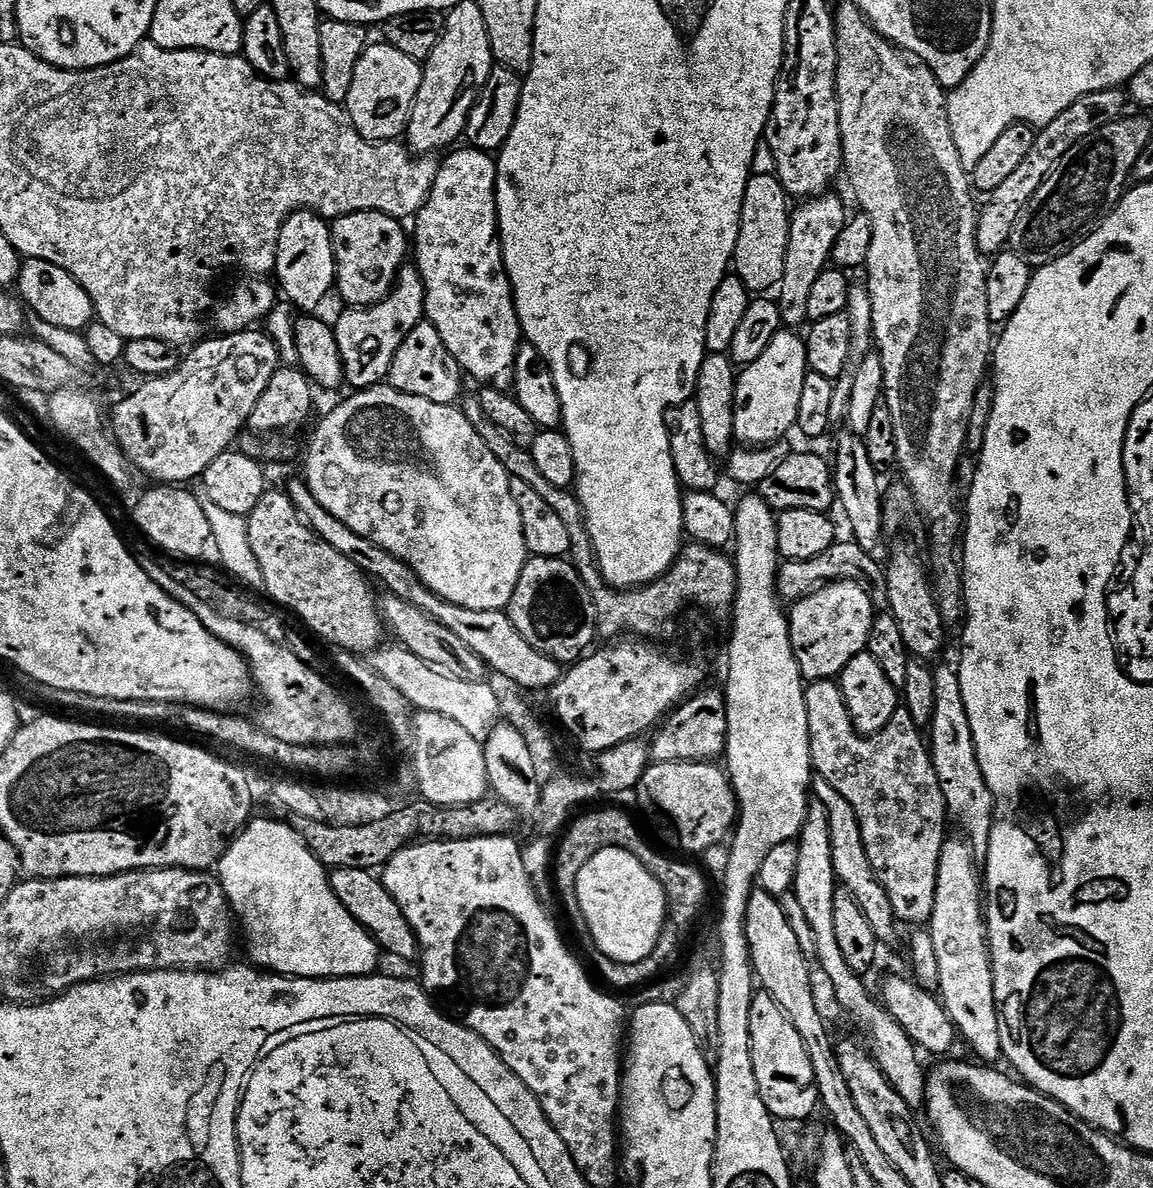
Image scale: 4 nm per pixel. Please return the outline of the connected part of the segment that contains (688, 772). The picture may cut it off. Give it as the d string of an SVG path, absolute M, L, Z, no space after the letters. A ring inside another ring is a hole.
M675 760L649 763L642 789L676 823L680 844L688 852L708 852L733 835L738 819L736 791L727 771L716 762Z

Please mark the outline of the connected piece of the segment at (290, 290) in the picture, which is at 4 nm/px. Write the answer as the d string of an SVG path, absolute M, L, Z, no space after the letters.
M301 210L284 223L278 238L274 276L279 291L288 295L290 303L304 308L300 310L316 310L327 298L328 291L336 288L336 255L332 245L332 230L325 217L317 216L311 210Z

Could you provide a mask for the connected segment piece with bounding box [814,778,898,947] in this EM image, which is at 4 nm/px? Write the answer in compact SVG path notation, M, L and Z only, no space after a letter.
M820 778L815 781L814 792L818 795L819 803L826 806L827 818L830 822L831 832L831 857L834 861L834 870L837 881L855 896L859 902L863 914L870 921L876 939L885 947L894 946L898 942L897 919L893 914L893 907L890 898L887 897L885 888L878 882L876 872L866 856L865 843L862 842L861 826L853 807L846 798Z

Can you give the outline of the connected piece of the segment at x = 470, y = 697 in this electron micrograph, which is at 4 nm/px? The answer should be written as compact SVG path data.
M381 646L371 653L370 663L373 670L400 690L413 709L446 714L446 718L454 718L458 726L463 726L467 732L474 734L476 740L481 742L487 740L502 716L499 700L495 697L491 686L487 682L463 680L457 676L450 676L439 668L422 662L422 658L410 654L407 648L395 647Z

